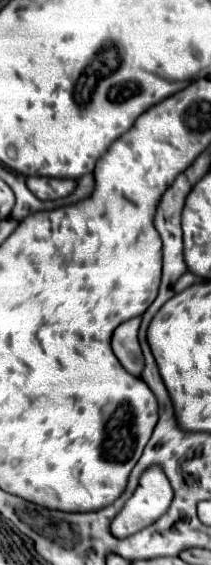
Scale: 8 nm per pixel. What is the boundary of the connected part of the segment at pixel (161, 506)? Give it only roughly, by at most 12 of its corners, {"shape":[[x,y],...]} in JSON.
{"shape":[[147,469],[111,523],[127,537],[157,521],[171,505],[171,483]]}

